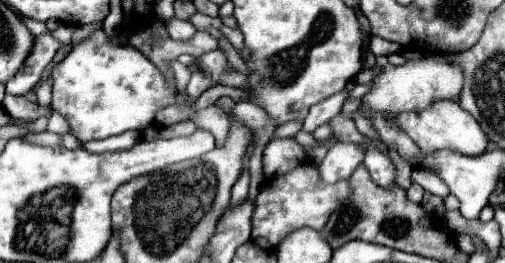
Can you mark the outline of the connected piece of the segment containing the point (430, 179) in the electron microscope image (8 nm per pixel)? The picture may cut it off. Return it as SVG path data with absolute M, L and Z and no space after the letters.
M414 170L412 172L412 180L416 184L420 184L424 190L436 194L436 196L442 196L446 198L450 192L448 192L448 186L444 182L438 180L438 176L434 172L428 172L428 170Z

